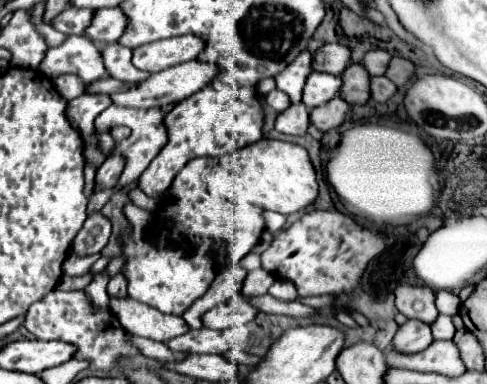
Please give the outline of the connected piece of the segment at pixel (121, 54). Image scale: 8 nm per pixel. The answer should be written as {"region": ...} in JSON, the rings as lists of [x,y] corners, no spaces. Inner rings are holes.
{"region":[[[114,43],[114,45],[104,47],[100,53],[104,57],[104,65],[106,65],[110,77],[120,79],[120,81],[128,81],[128,83],[140,83],[140,81],[146,81],[148,79],[148,73],[138,71],[130,63],[132,49],[124,47],[120,43]]]}

